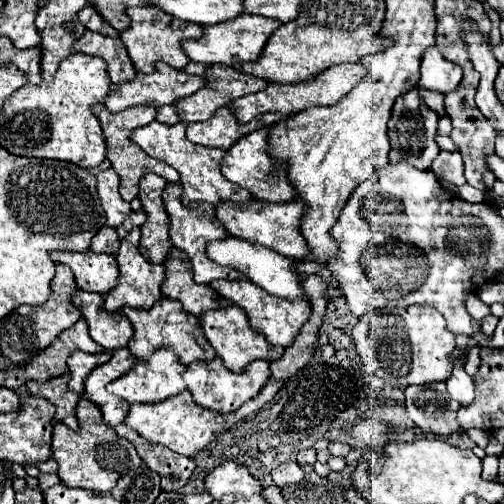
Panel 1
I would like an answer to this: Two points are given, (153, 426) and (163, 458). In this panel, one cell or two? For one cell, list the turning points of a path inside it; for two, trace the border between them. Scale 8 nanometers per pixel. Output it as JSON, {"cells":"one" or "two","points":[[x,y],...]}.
{"cells":"two","points":[[125,423],[134,431],[137,431],[138,435],[150,441],[151,444],[163,445],[174,453],[194,458]]}

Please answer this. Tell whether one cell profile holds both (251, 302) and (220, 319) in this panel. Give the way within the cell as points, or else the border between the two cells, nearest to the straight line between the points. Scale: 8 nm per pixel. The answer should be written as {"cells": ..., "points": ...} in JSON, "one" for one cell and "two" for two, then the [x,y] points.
{"cells":"two","points":[[231,304],[237,305],[245,311],[245,316],[247,316],[252,329],[256,333],[260,333],[261,336],[264,336],[270,345],[285,348]]}

